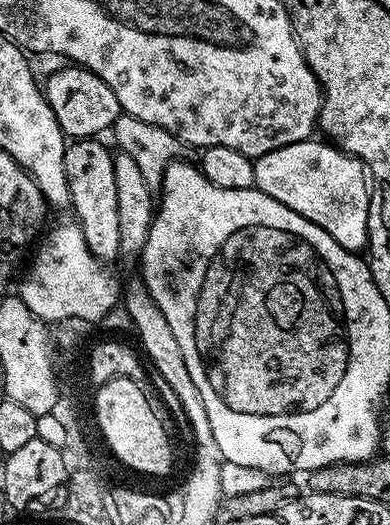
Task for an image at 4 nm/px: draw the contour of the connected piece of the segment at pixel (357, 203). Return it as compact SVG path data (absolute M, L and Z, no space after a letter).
M311 137L264 153L254 160L254 186L288 205L288 209L296 209L300 217L308 217L308 221L320 225L344 249L358 253L361 247L363 250L367 246L372 190L368 172L361 159L339 149L333 142Z

